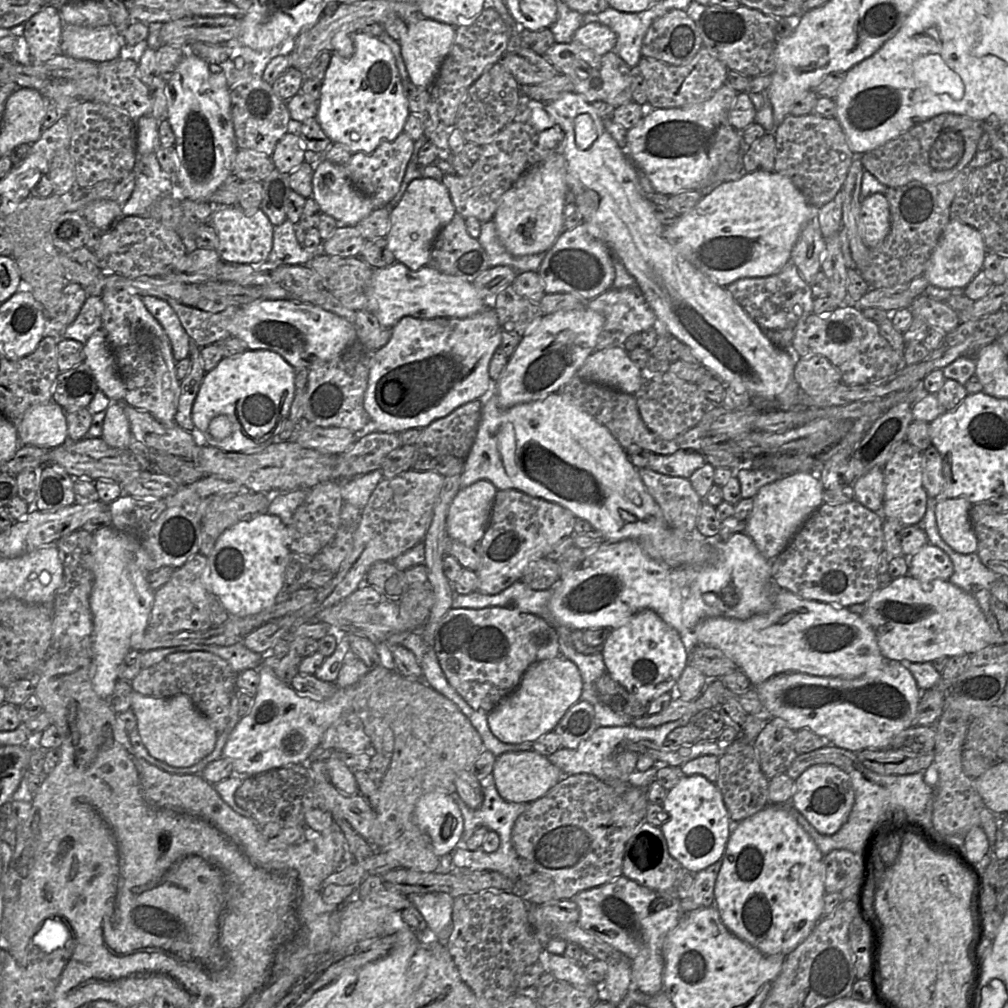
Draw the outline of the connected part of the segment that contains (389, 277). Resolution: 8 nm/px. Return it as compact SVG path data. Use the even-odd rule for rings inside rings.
M395 261L390 266L374 268L368 286L368 310L378 319L382 329L391 329L405 316L419 319L467 318L488 306L487 300L472 283L429 266L413 271Z

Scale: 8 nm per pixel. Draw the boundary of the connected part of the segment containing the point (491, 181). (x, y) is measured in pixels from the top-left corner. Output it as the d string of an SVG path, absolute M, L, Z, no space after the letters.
M520 93L520 104L518 105L514 118L498 132L492 142L481 146L480 156L473 162L473 166L469 173L465 176L452 174L444 175L442 183L449 191L457 214L461 215L463 218L475 217L481 223L493 219L501 196L513 185L513 183L531 166L543 161L553 152L560 152L558 143L556 143L555 148L547 148L540 145L540 132L538 132L532 124L532 111L535 108L543 109L544 104L545 102L536 101L534 99L522 99L522 94Z

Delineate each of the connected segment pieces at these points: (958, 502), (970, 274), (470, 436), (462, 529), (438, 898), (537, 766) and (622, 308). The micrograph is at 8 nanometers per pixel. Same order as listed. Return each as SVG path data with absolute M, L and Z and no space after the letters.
M963 497L939 498L935 507L936 522L944 542L961 554L977 552L977 537L970 519L973 505Z
M951 219L931 255L924 275L933 286L963 290L983 269L985 256L986 250L982 234L968 224Z
M483 400L468 402L449 415L421 429L420 437L414 444L416 452L412 469L416 471L435 471L444 477L460 475L477 435Z
M479 480L461 488L447 512L448 537L466 546L480 542L485 534L497 491L488 480Z
M445 892L407 895L427 922L428 931L446 944L452 930L453 898Z
M533 749L506 752L497 756L492 775L499 794L509 802L531 803L545 795L566 776L547 756Z
M637 286L621 289L611 287L599 296L586 301L586 305L604 317L604 326L598 337L596 351L612 347L623 347L628 336L653 328L657 320L654 311Z

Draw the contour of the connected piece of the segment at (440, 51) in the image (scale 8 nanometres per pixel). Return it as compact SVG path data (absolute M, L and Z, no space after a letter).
M420 19L407 25L407 33L398 43L409 79L416 86L429 88L438 74L443 59L452 47L456 35L455 27L432 19Z

